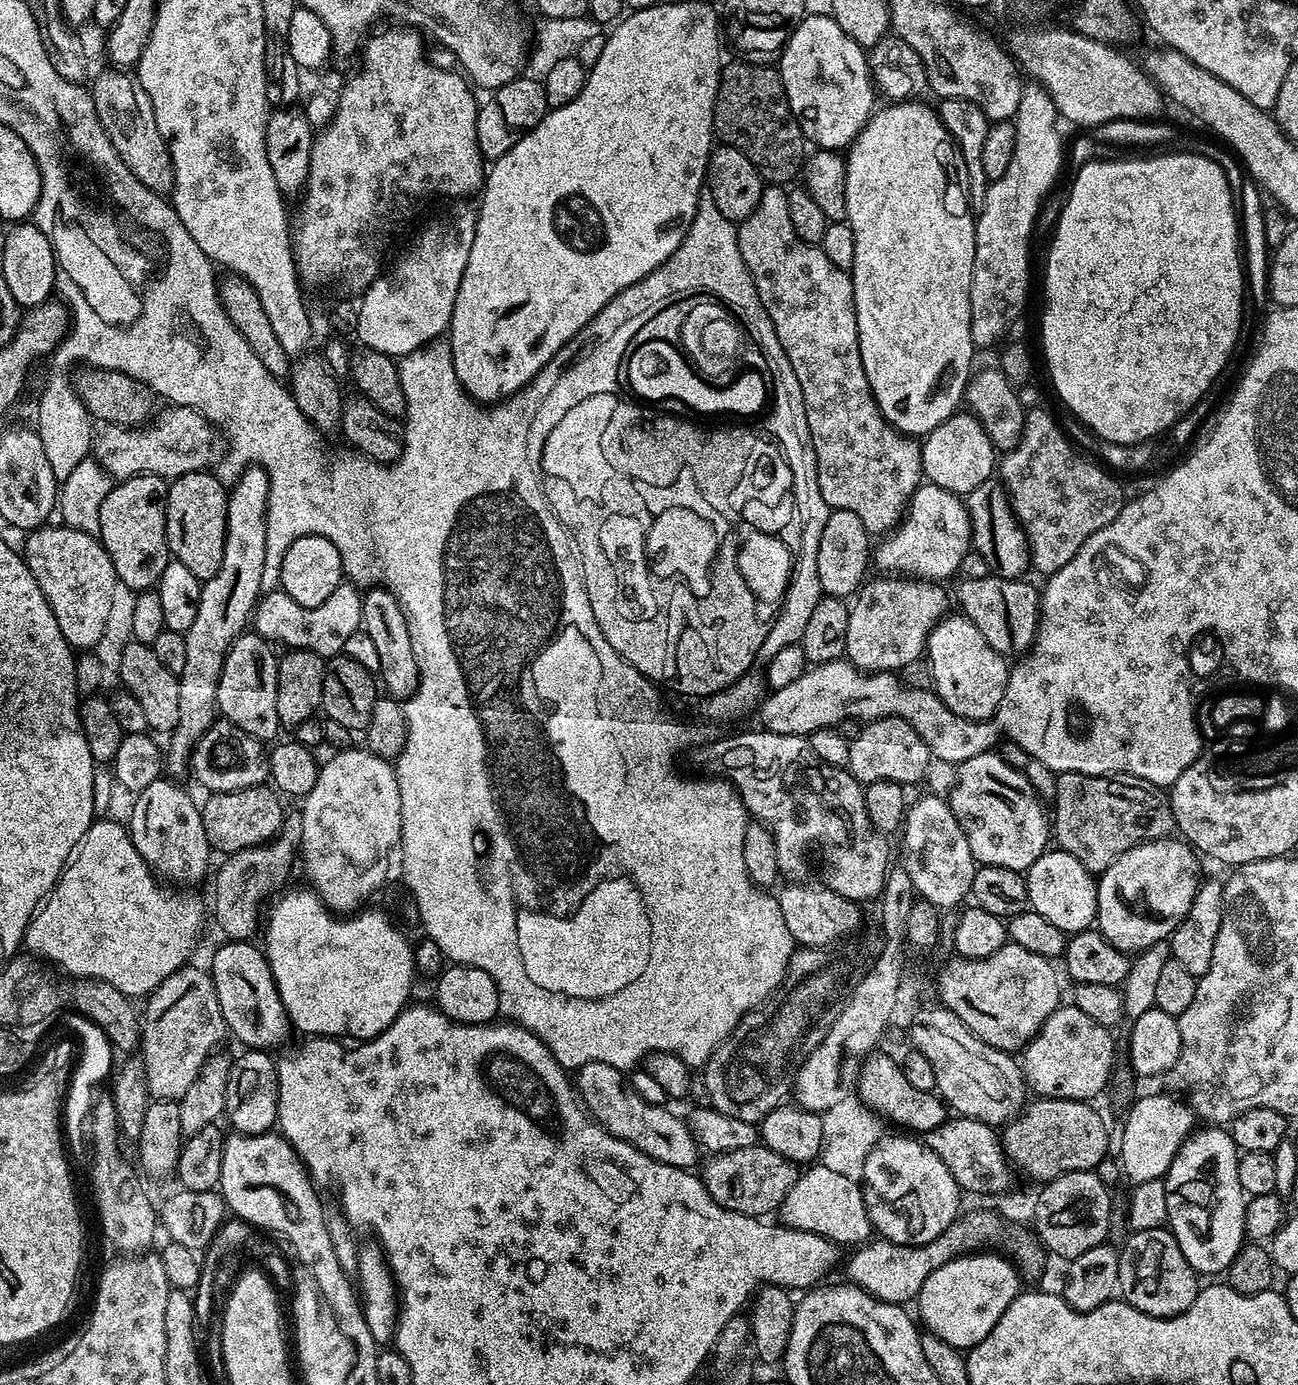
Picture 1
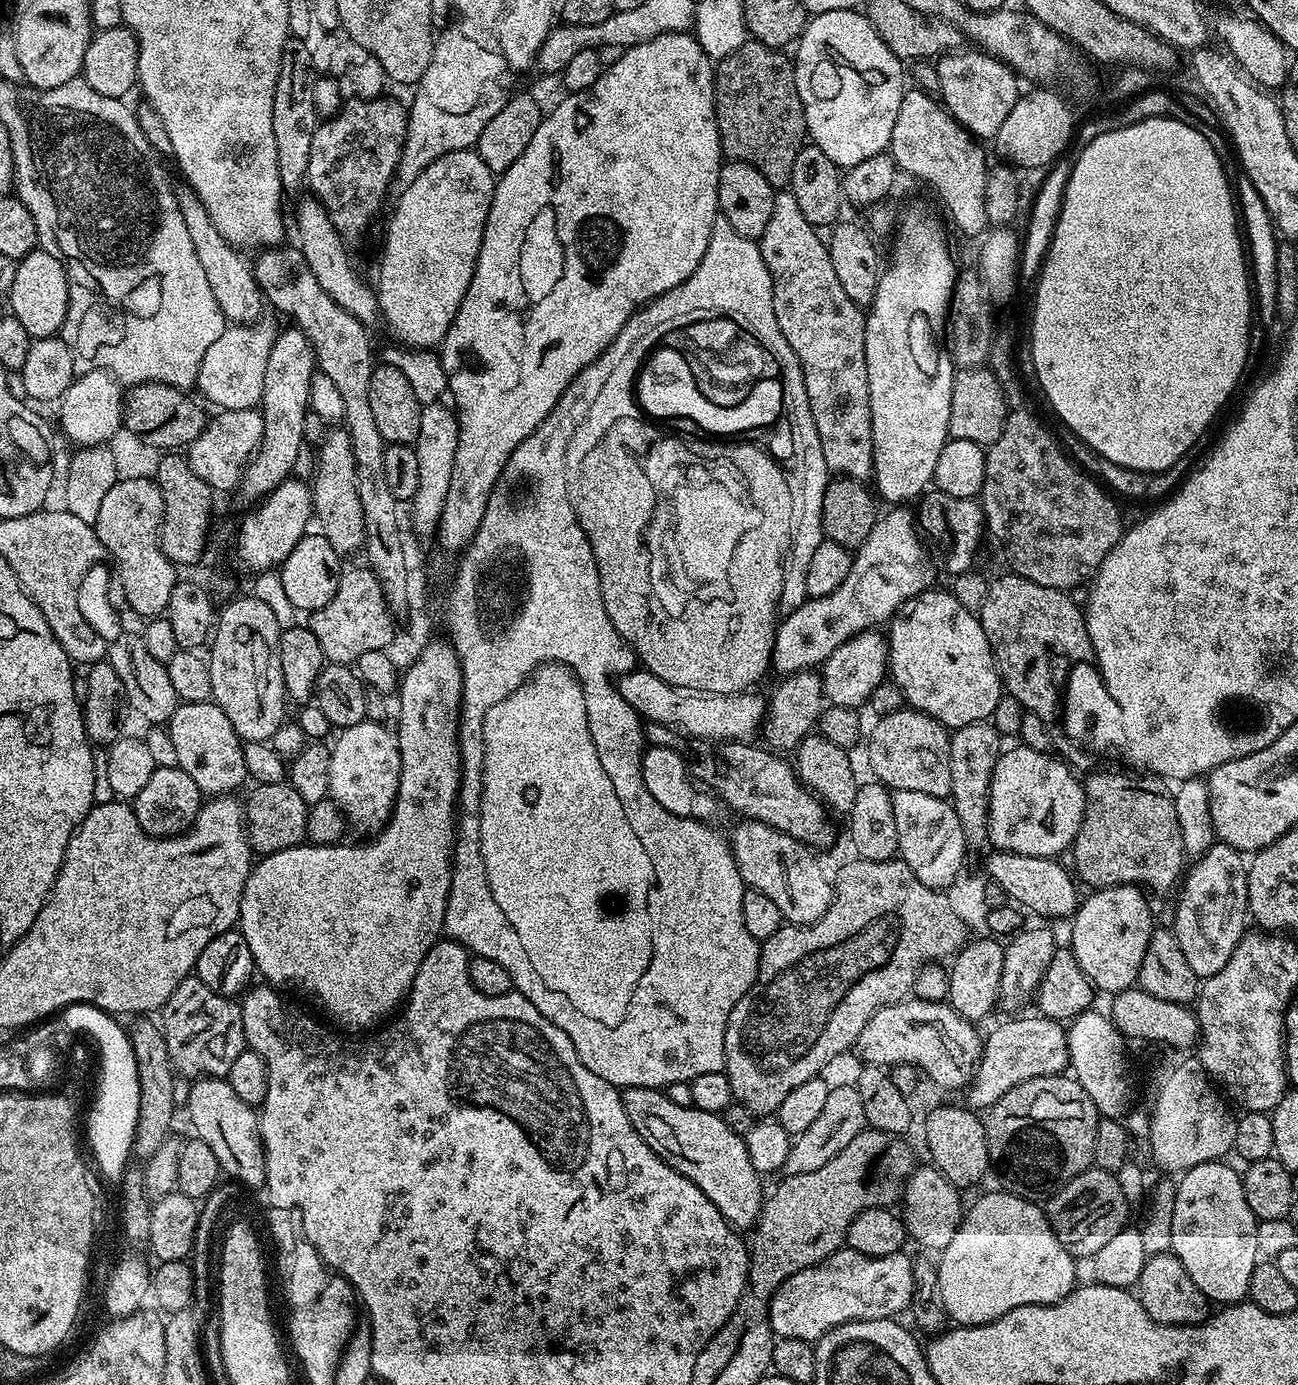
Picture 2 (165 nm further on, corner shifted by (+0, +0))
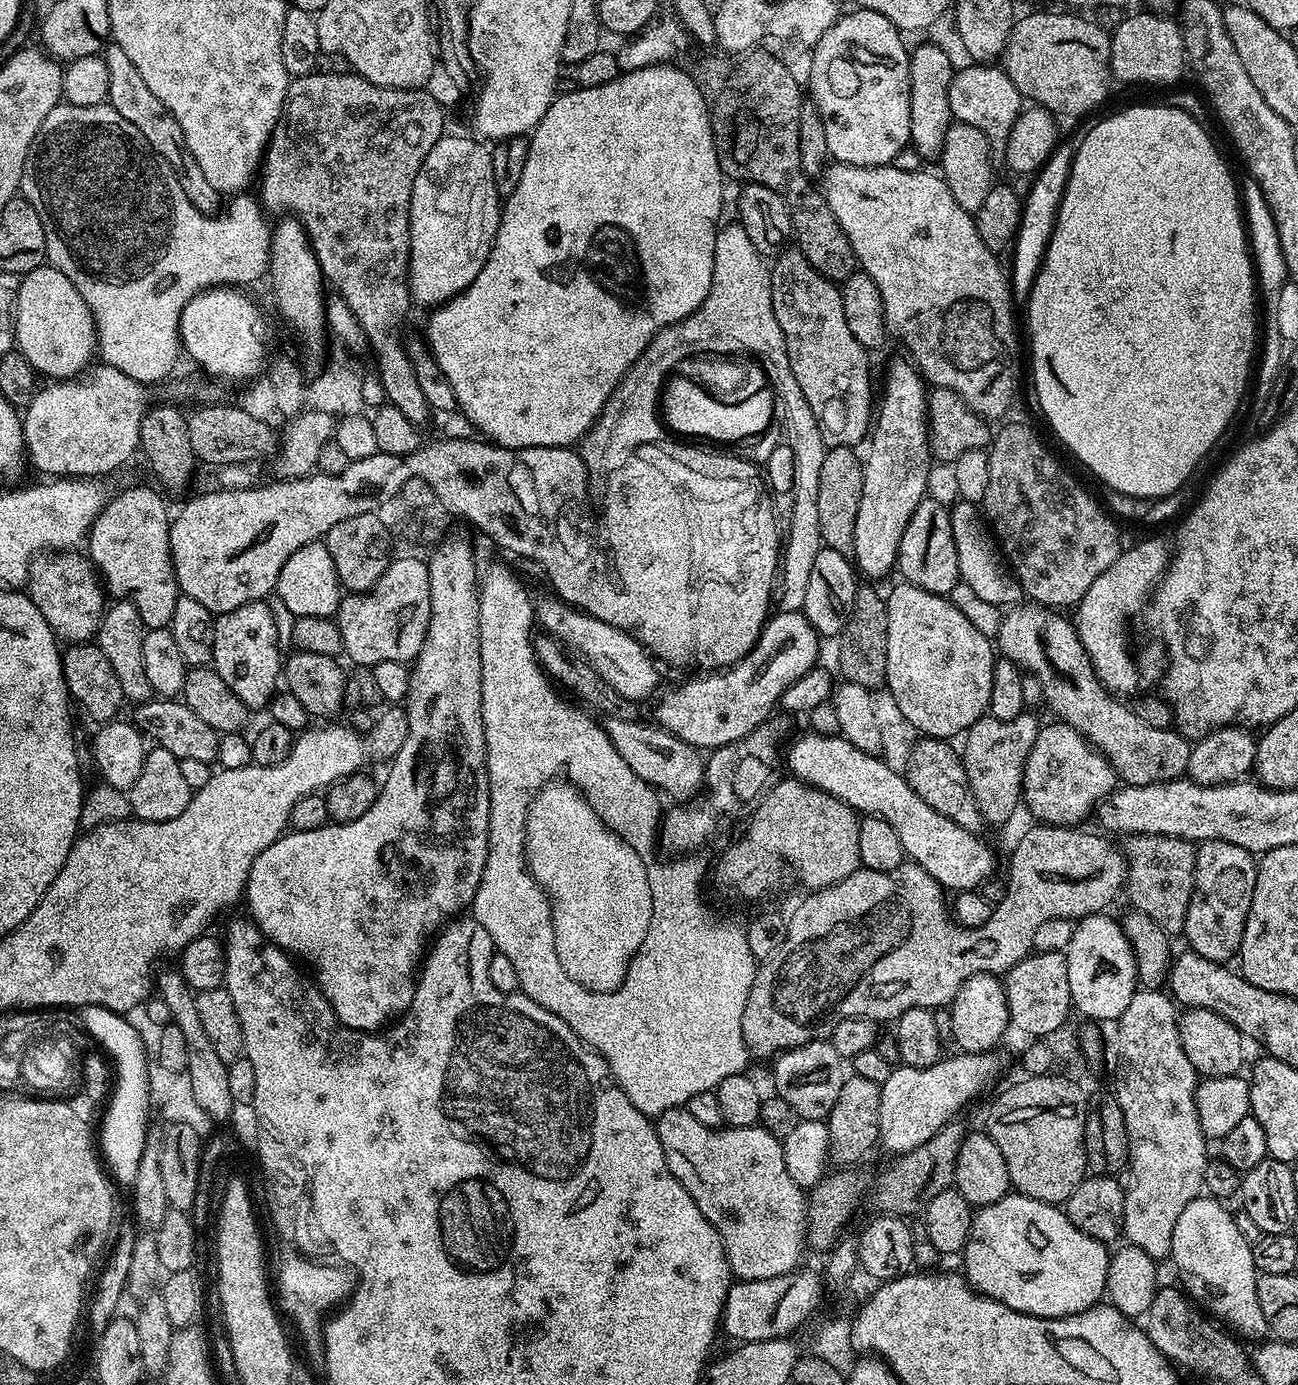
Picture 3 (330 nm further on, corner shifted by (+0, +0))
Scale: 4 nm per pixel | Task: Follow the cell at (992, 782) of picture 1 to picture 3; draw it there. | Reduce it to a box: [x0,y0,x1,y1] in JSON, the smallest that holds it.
[1022,722,1118,826]

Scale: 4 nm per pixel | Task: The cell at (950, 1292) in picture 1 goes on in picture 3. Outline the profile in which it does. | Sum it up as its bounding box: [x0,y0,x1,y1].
[962,1194,1110,1318]

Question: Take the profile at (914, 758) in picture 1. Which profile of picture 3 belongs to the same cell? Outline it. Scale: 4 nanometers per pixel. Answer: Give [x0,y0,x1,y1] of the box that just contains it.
[906,738,985,833]

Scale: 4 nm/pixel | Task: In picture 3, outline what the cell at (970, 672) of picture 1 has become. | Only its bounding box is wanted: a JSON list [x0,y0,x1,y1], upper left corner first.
[886,582,994,738]

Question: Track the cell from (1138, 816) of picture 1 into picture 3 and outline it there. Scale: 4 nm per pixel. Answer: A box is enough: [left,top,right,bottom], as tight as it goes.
[1122,835,1197,934]

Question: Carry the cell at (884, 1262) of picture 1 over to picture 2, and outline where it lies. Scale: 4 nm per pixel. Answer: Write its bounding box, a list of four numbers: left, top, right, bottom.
[768,1247,914,1342]

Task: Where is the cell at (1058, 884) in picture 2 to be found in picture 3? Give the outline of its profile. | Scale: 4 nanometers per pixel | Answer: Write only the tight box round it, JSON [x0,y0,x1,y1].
[786,731,996,890]

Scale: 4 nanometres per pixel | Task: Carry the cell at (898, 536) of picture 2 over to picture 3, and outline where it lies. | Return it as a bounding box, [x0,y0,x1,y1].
[655,611,820,750]

